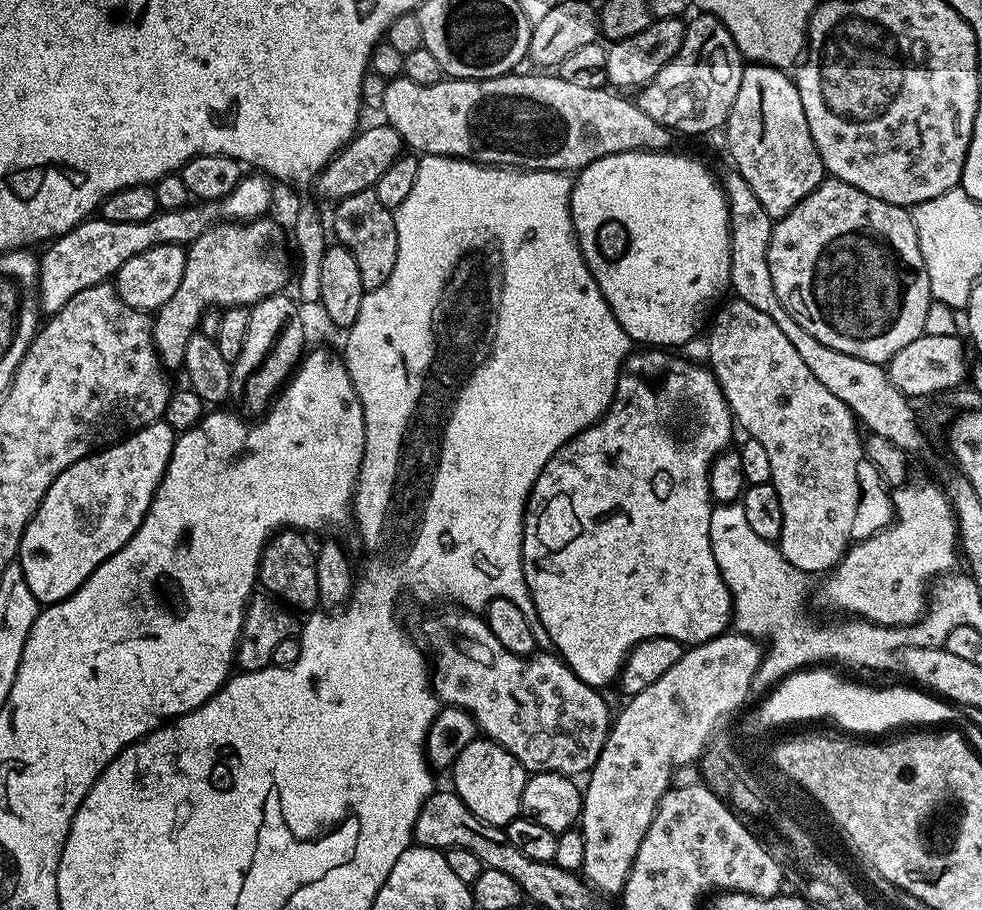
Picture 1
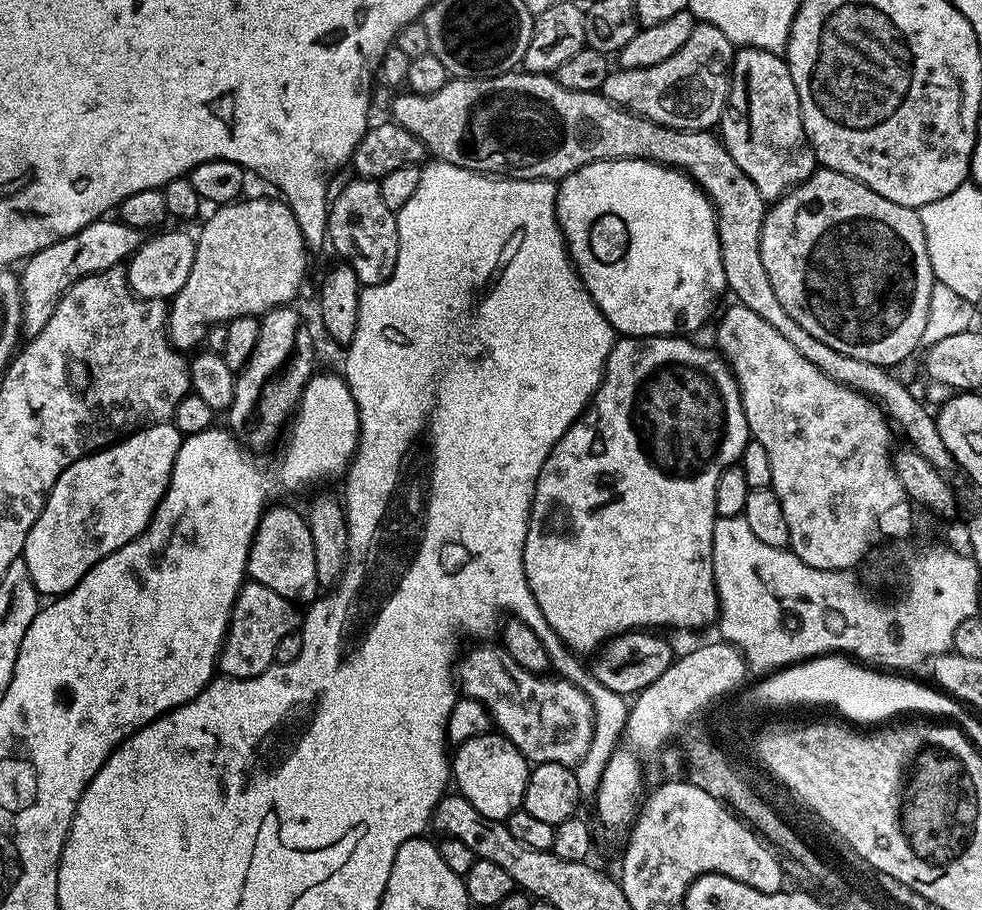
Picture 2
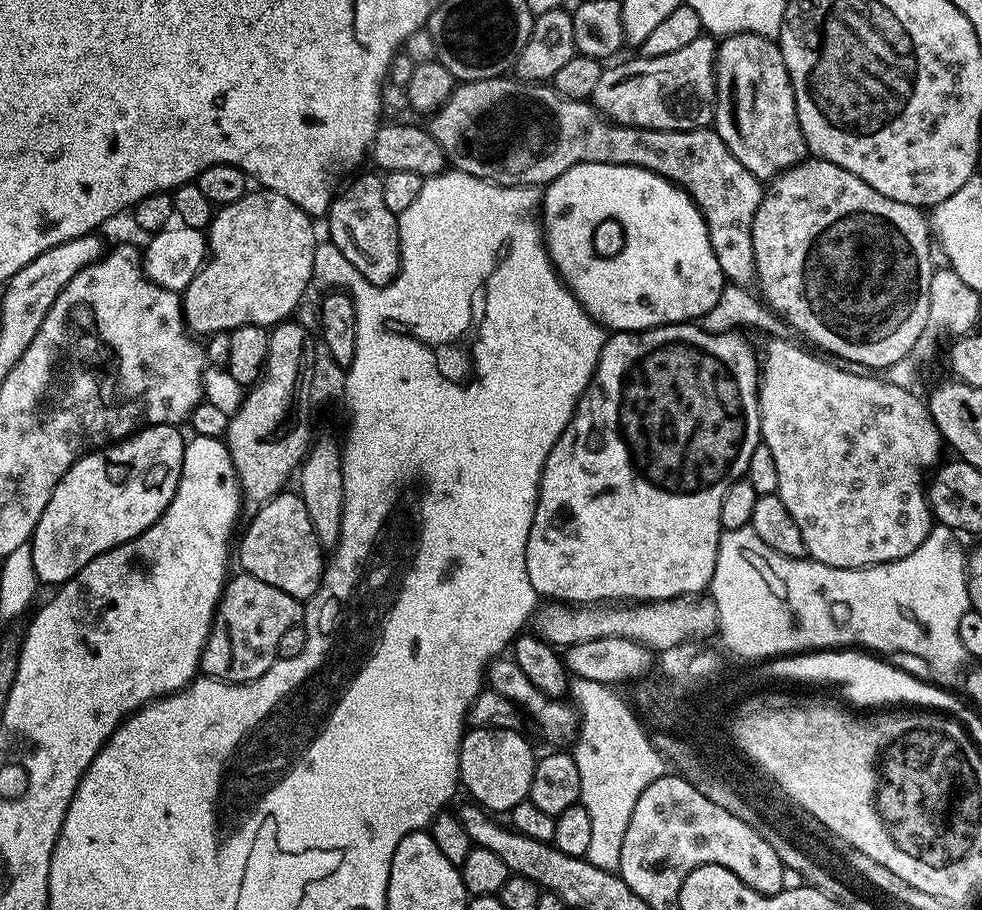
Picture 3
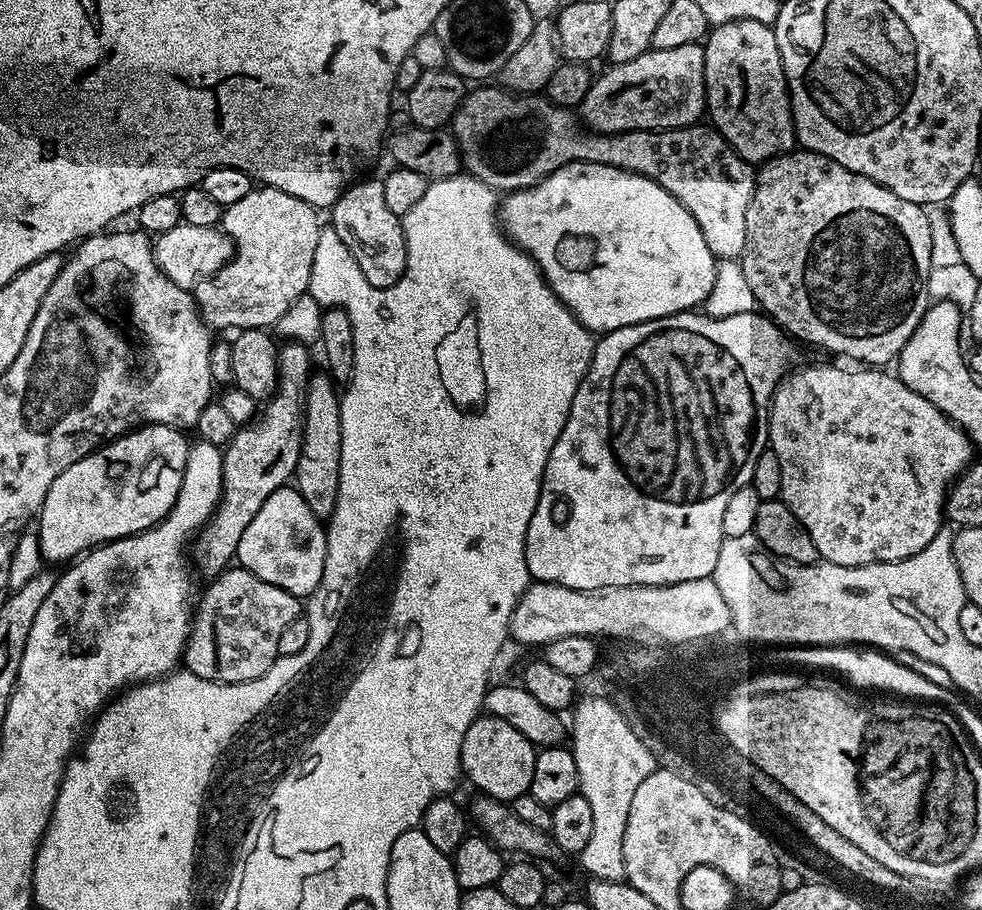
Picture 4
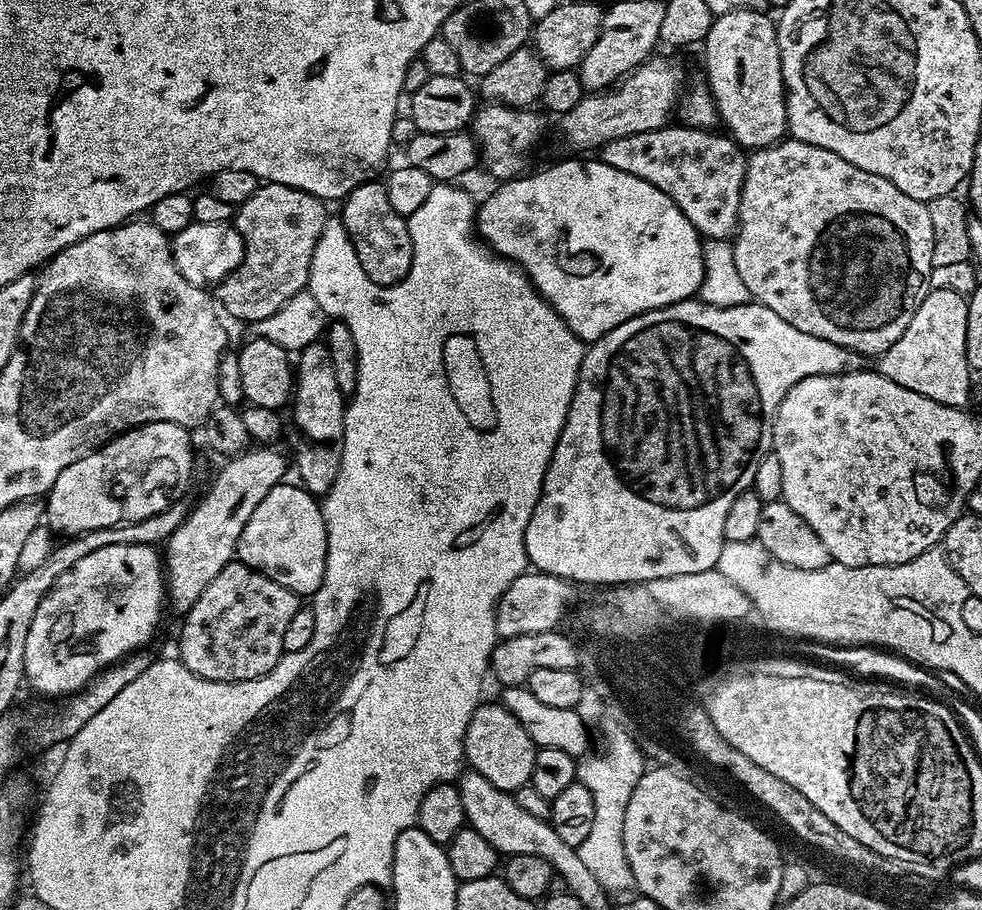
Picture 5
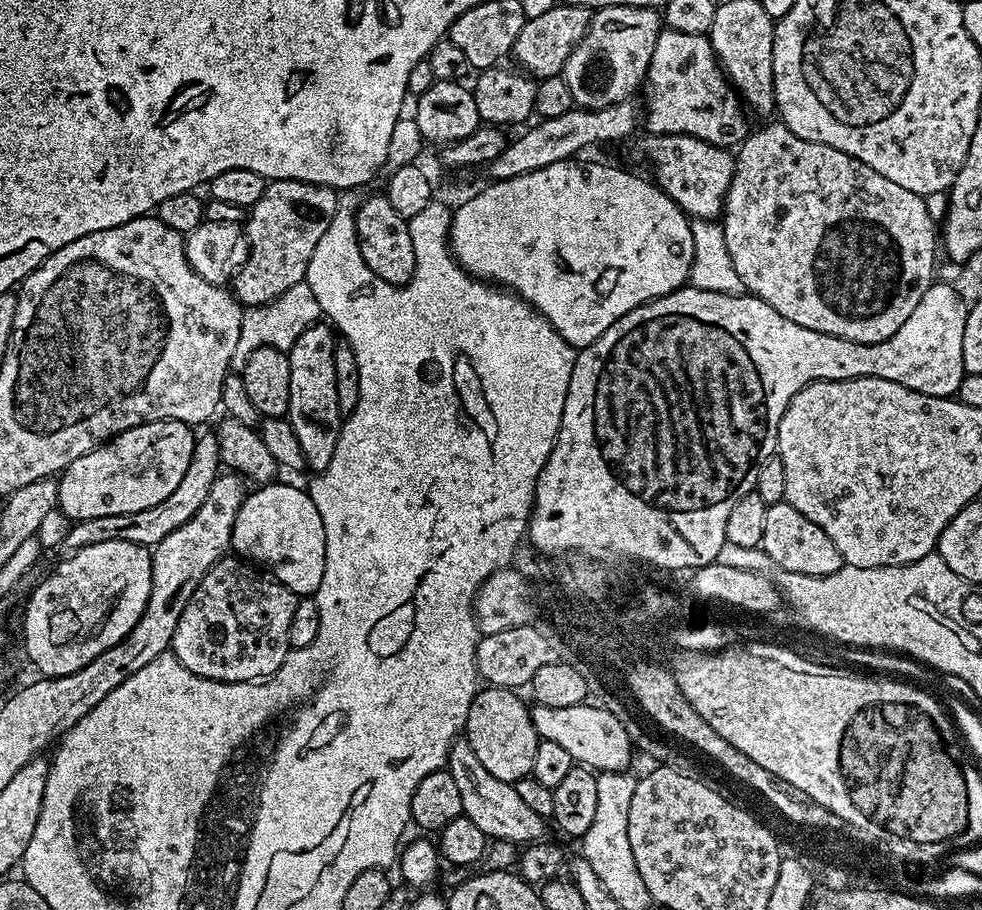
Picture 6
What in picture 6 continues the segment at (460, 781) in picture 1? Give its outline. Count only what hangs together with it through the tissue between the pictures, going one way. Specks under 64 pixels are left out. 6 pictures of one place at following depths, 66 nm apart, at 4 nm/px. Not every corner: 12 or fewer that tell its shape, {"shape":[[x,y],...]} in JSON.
{"shape":[[481,687],[466,739],[494,778],[532,774],[541,741],[511,688]]}

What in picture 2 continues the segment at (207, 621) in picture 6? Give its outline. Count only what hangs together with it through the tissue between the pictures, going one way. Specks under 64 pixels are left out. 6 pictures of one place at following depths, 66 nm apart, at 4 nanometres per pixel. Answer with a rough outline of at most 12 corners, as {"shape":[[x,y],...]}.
{"shape":[[245,582],[220,647],[233,680],[272,667],[301,609]]}

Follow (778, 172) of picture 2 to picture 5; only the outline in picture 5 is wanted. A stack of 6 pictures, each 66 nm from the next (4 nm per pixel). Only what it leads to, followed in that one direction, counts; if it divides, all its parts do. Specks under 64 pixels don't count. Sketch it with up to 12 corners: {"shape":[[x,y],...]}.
{"shape":[[719,13],[706,87],[744,150],[788,132],[777,21]]}

